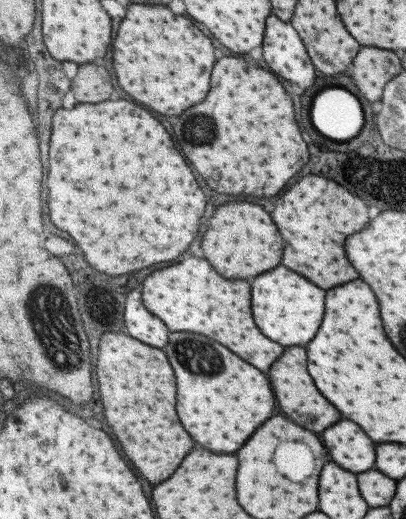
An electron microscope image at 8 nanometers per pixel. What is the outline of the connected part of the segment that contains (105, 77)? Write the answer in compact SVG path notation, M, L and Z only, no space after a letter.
M83 64L71 79L71 90L77 102L97 104L111 96L111 78L103 66Z

